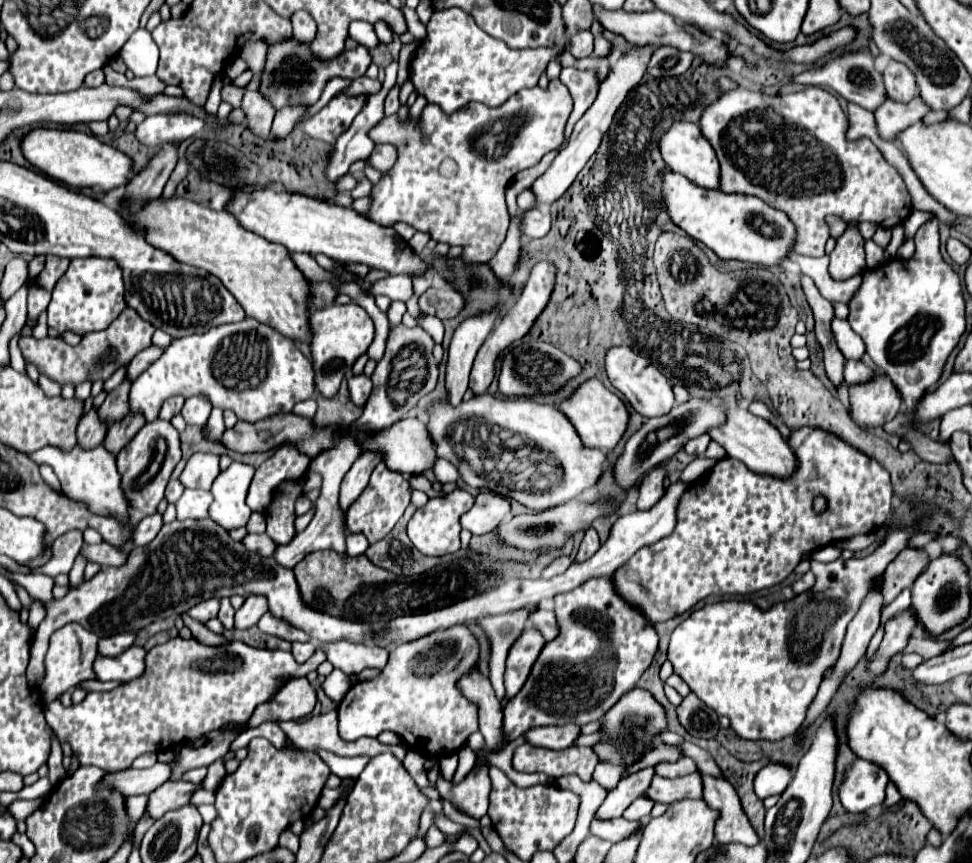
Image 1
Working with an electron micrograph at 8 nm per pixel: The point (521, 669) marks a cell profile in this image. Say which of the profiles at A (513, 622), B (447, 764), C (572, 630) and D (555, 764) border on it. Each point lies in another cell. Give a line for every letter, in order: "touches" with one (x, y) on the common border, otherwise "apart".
A: touches (506, 659)
B: apart
C: touches (529, 672)
D: apart

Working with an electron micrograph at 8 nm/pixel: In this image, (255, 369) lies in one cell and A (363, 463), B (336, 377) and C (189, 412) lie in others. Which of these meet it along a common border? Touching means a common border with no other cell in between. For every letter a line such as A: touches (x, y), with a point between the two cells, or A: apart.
A: apart
B: touches (313, 376)
C: touches (203, 395)

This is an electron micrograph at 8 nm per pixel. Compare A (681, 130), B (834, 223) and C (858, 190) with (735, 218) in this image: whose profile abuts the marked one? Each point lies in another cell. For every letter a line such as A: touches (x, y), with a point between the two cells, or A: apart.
A: touches (692, 181)
B: apart
C: touches (770, 206)

